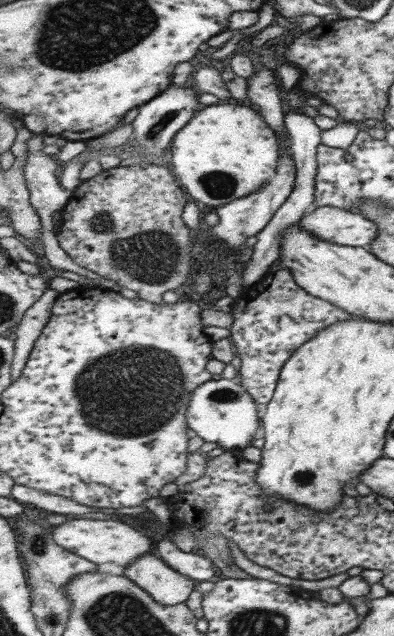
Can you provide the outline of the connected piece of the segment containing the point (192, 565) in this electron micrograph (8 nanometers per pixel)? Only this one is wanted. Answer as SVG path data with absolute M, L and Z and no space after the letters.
M165 535L163 540L155 545L154 552L158 553L173 569L196 580L197 583L215 578L213 563L207 556L181 550L169 535Z

